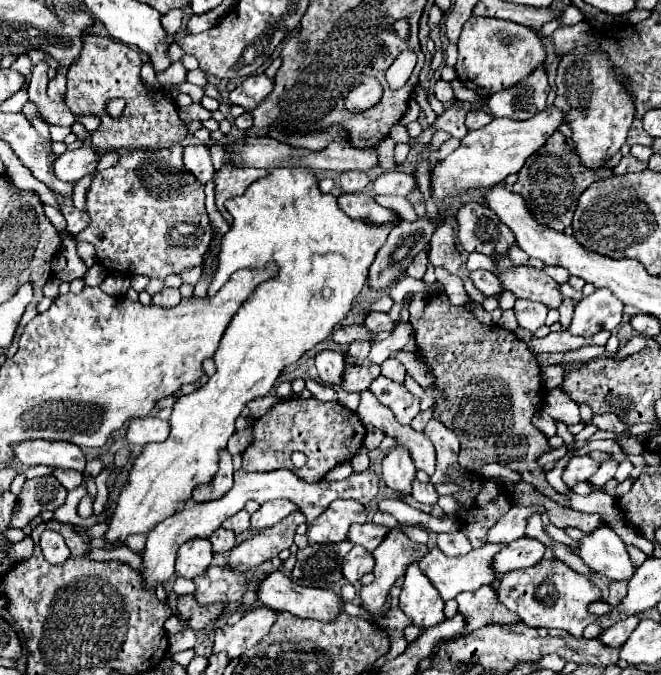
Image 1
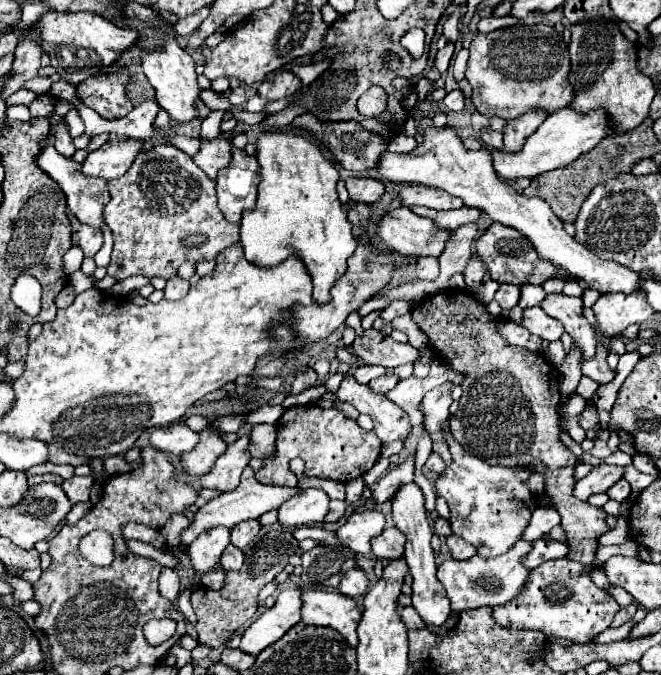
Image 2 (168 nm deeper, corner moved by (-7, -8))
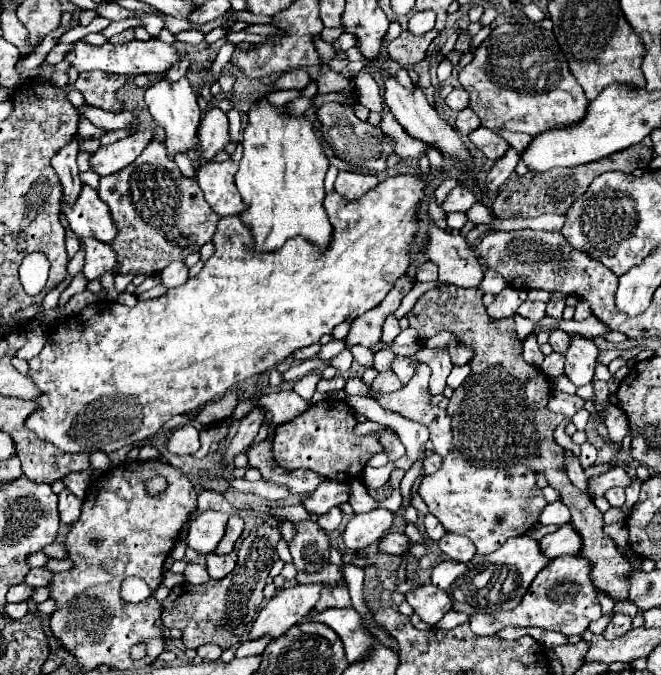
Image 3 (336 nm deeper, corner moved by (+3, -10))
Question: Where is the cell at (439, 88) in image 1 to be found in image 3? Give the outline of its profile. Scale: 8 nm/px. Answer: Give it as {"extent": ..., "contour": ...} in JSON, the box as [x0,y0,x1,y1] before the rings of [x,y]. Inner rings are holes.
{"extent":[445,88,469,110],"contour":[[[455,88],[447,98],[445,98],[445,104],[451,108],[451,110],[463,110],[467,108],[467,102],[469,102],[469,94],[463,90],[463,88]]]}

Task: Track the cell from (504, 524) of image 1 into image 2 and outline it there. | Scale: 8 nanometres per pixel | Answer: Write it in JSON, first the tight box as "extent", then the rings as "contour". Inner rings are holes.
{"extent":[523,506,561,542],"contour":[[[539,506],[535,510],[535,514],[531,516],[531,522],[527,526],[527,530],[523,532],[523,538],[527,538],[529,542],[537,540],[537,538],[543,538],[543,534],[547,534],[553,526],[561,524],[561,516],[555,508],[547,508],[547,506]]]}

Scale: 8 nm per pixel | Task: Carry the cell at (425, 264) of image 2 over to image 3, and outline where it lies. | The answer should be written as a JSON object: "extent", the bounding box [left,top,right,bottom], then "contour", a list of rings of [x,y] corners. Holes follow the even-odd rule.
{"extent":[415,262,437,282],"contour":[[[423,262],[415,270],[415,280],[419,280],[419,282],[435,282],[437,280],[437,266],[431,264],[431,262]]]}

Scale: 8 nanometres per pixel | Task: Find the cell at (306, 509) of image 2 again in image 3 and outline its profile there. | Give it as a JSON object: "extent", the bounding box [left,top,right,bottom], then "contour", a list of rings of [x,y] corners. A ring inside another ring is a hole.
{"extent":[303,480,349,516],"contour":[[[323,480],[317,488],[317,492],[311,492],[305,496],[303,506],[309,514],[323,516],[327,514],[333,506],[339,506],[349,500],[349,484],[337,482],[337,480]]]}

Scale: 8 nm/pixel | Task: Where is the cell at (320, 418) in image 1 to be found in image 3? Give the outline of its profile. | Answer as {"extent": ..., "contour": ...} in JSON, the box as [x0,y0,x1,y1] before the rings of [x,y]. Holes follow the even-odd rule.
{"extent":[273,400,381,482],"contour":[[[321,400],[307,408],[297,418],[279,424],[275,428],[273,438],[273,458],[275,462],[285,470],[297,470],[297,468],[309,468],[317,472],[321,478],[329,480],[341,480],[349,482],[357,478],[367,460],[381,452],[381,444],[373,434],[367,436],[355,436],[353,434],[355,414],[351,408],[341,400]]]}

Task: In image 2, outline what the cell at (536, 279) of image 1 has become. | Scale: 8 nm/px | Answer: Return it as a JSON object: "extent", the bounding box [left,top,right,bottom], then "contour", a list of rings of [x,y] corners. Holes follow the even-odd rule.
{"extent":[541,294,597,362],"contour":[[[549,294],[543,300],[541,308],[565,326],[565,332],[573,338],[575,346],[581,352],[581,362],[595,356],[595,350],[597,350],[595,340],[597,338],[595,338],[595,332],[591,330],[589,322],[583,316],[581,298],[571,298],[571,296],[565,296],[565,294]]]}

